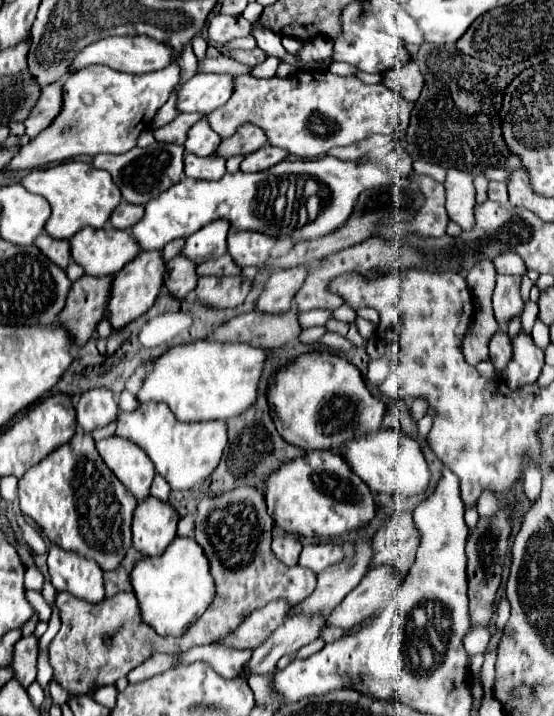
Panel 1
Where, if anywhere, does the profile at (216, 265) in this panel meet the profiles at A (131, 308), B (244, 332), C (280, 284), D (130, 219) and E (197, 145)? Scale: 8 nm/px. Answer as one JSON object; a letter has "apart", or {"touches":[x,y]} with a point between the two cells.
{"A":"apart","B":"apart","C":"apart","D":"apart","E":"apart"}

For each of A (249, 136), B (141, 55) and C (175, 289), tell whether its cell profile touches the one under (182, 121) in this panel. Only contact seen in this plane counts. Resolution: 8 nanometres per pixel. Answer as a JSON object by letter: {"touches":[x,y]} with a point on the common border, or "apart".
{"A":"apart","B":"apart","C":"apart"}

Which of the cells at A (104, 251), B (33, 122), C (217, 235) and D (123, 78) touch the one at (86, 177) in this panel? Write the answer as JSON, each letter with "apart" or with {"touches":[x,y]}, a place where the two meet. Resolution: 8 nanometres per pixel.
{"A":{"touches":[87,226]},"B":"apart","C":"apart","D":{"touches":[63,160]}}

